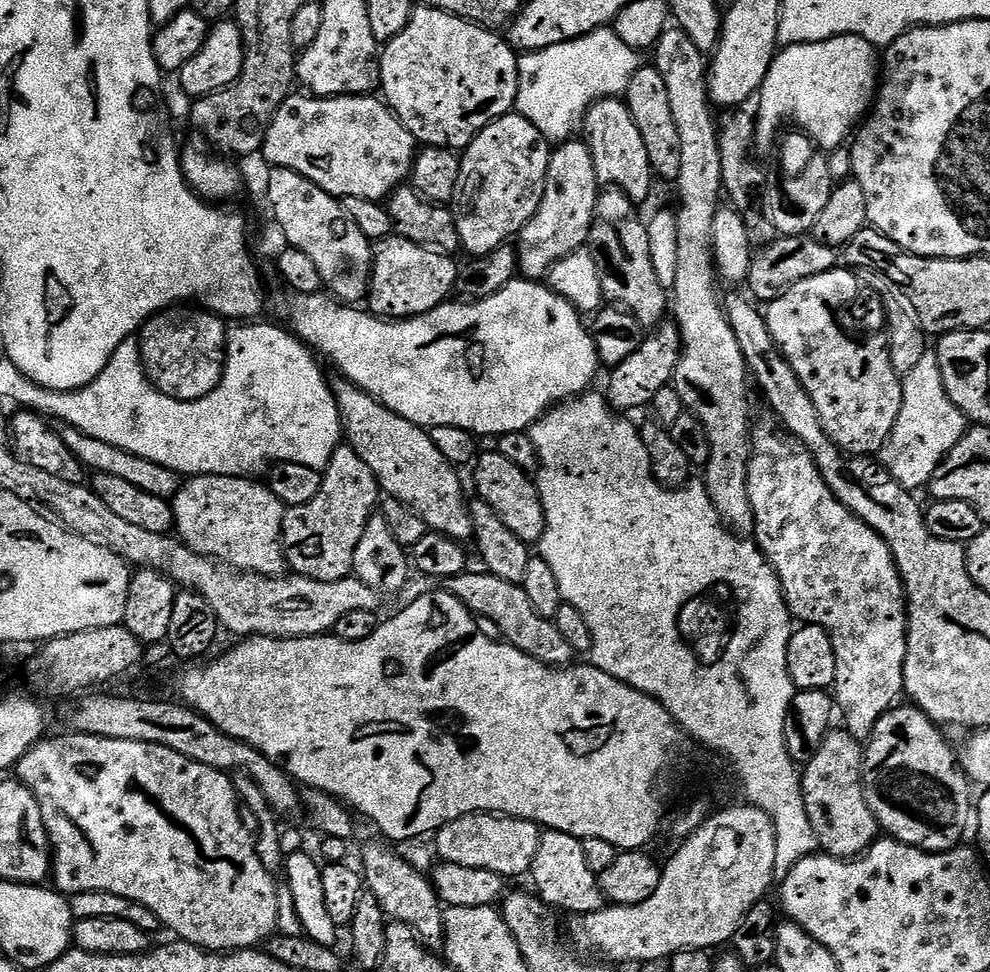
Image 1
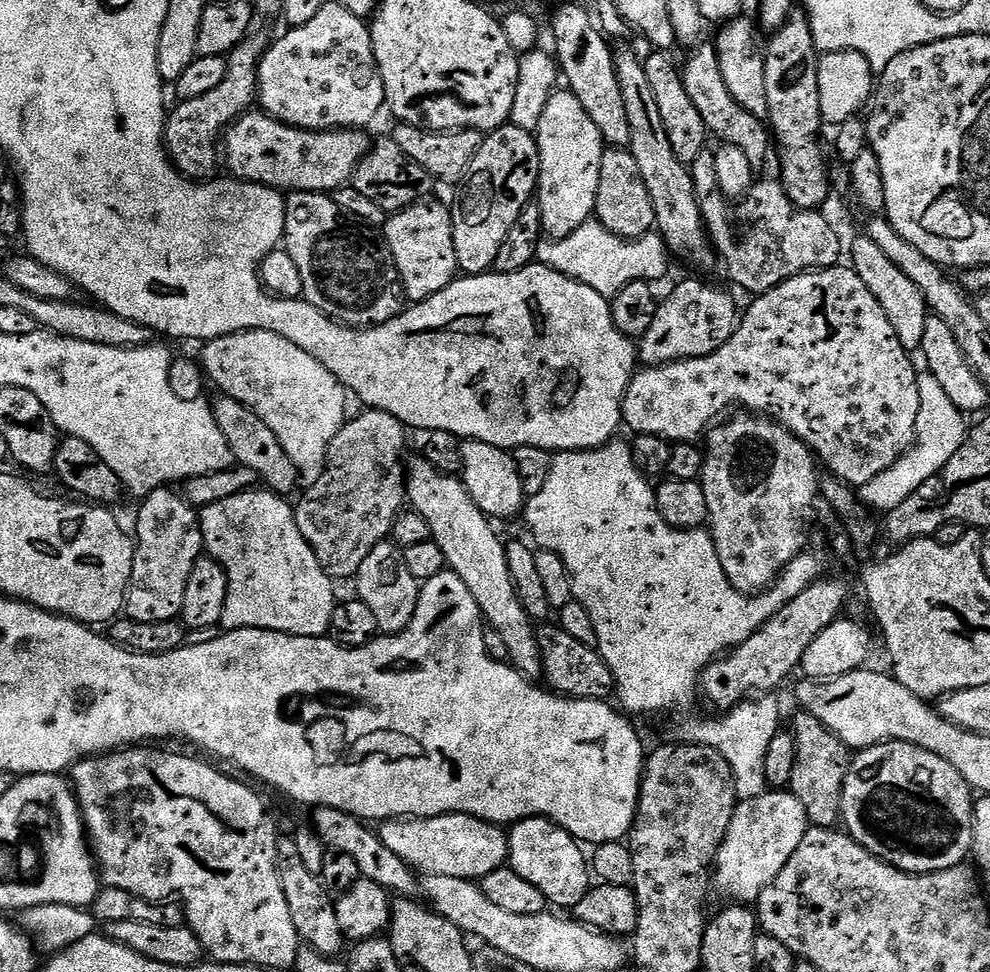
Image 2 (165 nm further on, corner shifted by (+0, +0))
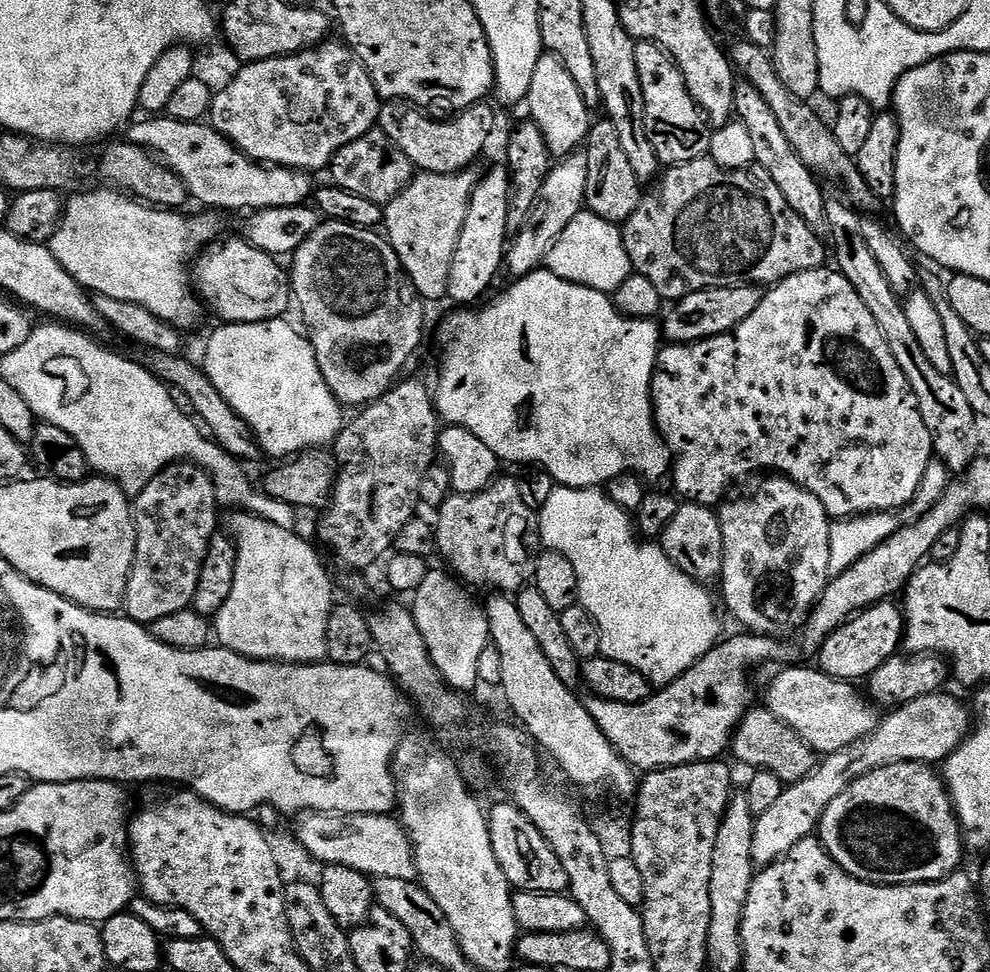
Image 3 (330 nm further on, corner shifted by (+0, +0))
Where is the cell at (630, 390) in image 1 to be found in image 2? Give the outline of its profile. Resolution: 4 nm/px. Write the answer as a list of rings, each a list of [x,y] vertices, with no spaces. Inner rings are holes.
[[[698,280],[680,283],[656,305],[650,330],[638,341],[638,360],[645,369],[658,368],[679,360],[697,360],[714,354],[736,332],[738,311],[732,296],[720,288],[710,288]]]

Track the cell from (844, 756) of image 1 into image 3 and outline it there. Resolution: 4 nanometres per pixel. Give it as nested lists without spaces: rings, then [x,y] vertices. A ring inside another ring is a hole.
[[[753,706],[740,719],[736,733],[732,736],[731,755],[740,756],[744,764],[749,764],[752,770],[775,772],[778,779],[785,785],[796,783],[812,773],[818,763],[817,753],[799,736],[786,722],[782,722],[773,712],[764,706]]]

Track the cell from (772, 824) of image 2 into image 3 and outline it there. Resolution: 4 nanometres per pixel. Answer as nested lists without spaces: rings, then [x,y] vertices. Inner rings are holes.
[[[943,691],[932,692],[929,696],[914,698],[910,702],[893,707],[889,711],[892,713],[889,716],[885,715],[873,732],[866,734],[861,740],[856,740],[842,750],[827,753],[812,769],[809,776],[796,781],[794,784],[787,785],[782,798],[778,798],[778,802],[774,802],[774,806],[770,806],[770,810],[766,810],[756,817],[752,861],[758,866],[772,864],[773,861],[785,856],[802,838],[813,835],[817,831],[826,806],[830,806],[830,802],[834,798],[838,798],[838,794],[842,794],[842,790],[846,790],[846,786],[850,786],[856,779],[866,775],[870,770],[898,762],[914,762],[915,764],[936,766],[947,760],[951,752],[963,742],[964,737],[970,731],[970,712],[969,709],[968,712],[964,709],[962,701],[944,695]]]

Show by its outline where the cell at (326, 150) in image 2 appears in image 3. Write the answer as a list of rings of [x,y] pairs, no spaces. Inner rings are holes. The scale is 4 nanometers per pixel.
[[[167,118],[144,119],[148,120],[137,119],[127,129],[127,143],[137,144],[155,153],[184,180],[189,197],[205,204],[208,207],[205,209],[219,210],[221,213],[251,213],[261,208],[304,206],[313,195],[314,183],[307,171],[269,166],[252,160],[246,153],[238,151],[211,123],[187,124]]]

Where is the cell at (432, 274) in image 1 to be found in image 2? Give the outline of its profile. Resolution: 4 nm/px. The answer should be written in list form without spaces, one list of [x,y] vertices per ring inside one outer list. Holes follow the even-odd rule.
[[[421,202],[389,215],[382,235],[392,252],[404,295],[412,302],[428,302],[439,294],[447,293],[452,281],[457,279],[454,254],[454,230],[449,205]]]

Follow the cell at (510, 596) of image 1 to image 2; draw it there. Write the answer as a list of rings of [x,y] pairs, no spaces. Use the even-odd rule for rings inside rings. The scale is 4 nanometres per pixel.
[[[552,622],[537,627],[535,631],[536,642],[540,647],[540,661],[544,667],[542,676],[543,679],[548,679],[547,687],[553,693],[574,700],[602,701],[607,701],[615,693],[614,674],[610,674],[610,666],[606,666],[606,662],[595,648],[582,646],[582,642],[570,638],[566,630]]]

